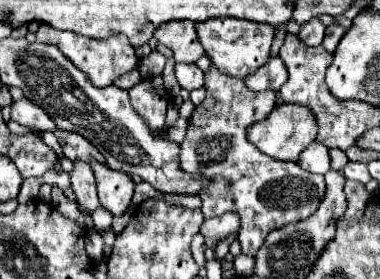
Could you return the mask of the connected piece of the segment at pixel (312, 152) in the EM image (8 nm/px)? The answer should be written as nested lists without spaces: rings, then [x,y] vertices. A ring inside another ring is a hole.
[[[313,141],[301,155],[299,155],[299,161],[297,161],[305,171],[309,173],[321,173],[325,175],[329,169],[331,169],[331,159],[327,155],[327,147]]]

